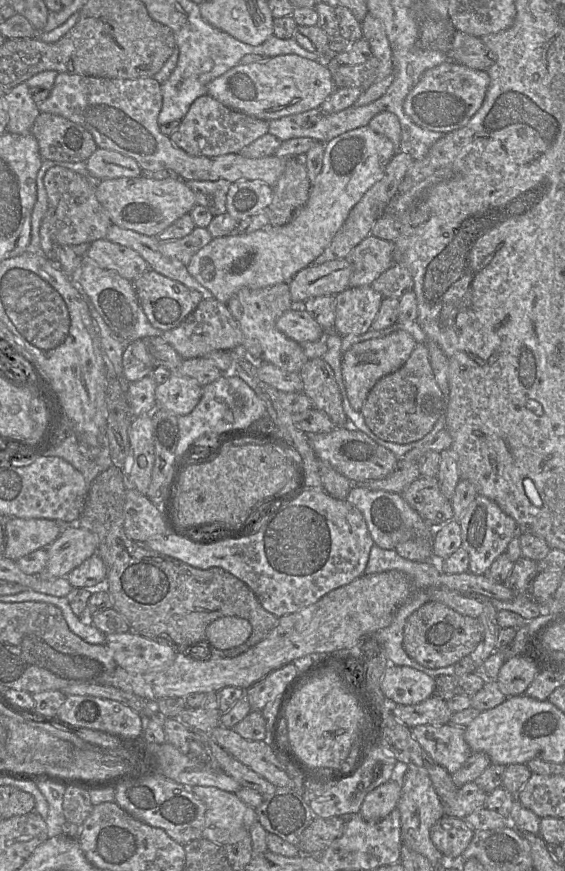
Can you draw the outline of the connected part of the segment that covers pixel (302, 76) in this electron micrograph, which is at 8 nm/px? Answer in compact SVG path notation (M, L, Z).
M294 54L274 56L264 62L238 64L207 85L207 94L220 103L254 118L266 121L319 108L334 90L335 85L331 70L325 63L309 60Z

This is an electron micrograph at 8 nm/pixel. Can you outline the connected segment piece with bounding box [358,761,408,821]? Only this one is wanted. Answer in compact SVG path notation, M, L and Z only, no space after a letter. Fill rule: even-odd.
M397 761L391 779L365 796L358 813L364 820L379 821L397 808L407 766Z

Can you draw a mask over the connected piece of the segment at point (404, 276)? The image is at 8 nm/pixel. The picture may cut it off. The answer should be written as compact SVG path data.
M395 262L371 285L383 298L400 298L404 292L414 287L410 271L401 263Z

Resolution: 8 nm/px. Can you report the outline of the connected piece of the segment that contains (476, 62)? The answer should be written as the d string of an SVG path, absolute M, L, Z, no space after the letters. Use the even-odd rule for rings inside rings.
M458 32L452 41L450 60L475 70L487 70L491 58L480 37Z

